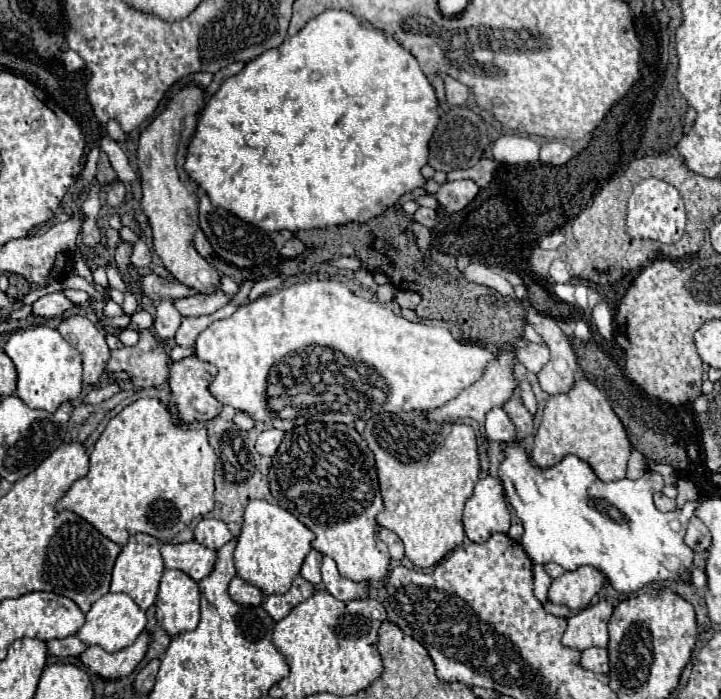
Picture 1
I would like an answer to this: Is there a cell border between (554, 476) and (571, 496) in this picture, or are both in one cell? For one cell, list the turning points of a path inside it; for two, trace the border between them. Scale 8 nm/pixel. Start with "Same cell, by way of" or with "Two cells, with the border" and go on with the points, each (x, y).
Same cell, by way of (571, 499)

